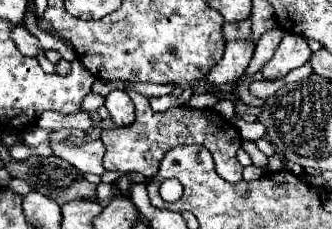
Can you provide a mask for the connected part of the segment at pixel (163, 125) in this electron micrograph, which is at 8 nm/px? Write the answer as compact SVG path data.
M128 90L130 94L132 94L132 100L134 100L134 106L136 106L136 120L130 124L130 126L124 126L124 128L112 128L112 130L104 130L102 132L102 142L104 142L104 146L106 146L106 154L104 154L104 168L106 170L120 170L120 172L140 172L140 174L144 174L144 176L148 176L148 178L154 178L156 176L156 172L158 172L158 166L160 166L160 160L164 158L164 154L170 150L170 148L174 148L174 146L180 146L180 144L200 144L200 146L206 146L208 150L210 150L210 154L214 156L214 162L216 162L216 172L224 178L224 180L228 180L228 182L240 182L242 180L242 170L244 170L244 166L238 162L238 158L236 158L236 152L238 152L238 148L242 146L242 138L240 138L240 132L236 130L236 126L230 122L230 120L226 120L220 112L216 112L214 108L190 108L190 106L182 106L182 108L170 108L170 110L166 110L166 112L154 112L152 108L150 108L150 102L148 102L148 98L144 98L142 94L138 94L138 92L132 92L132 90Z

